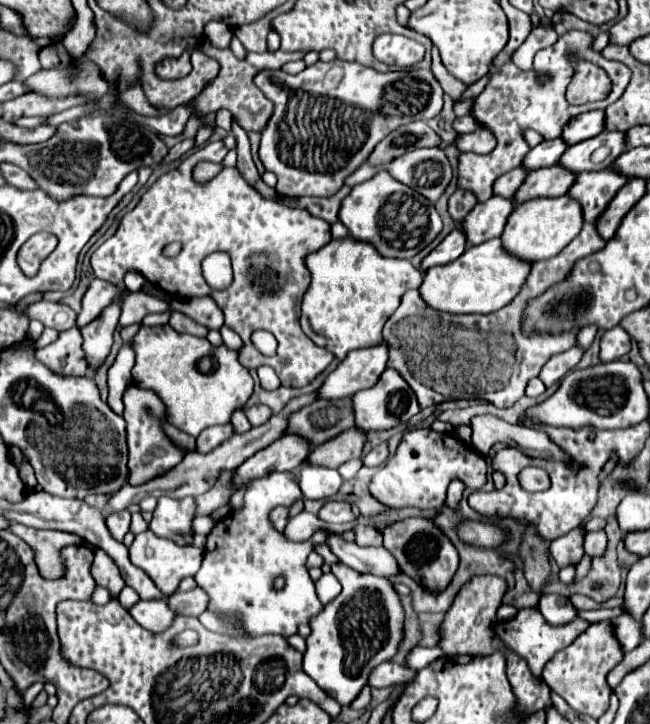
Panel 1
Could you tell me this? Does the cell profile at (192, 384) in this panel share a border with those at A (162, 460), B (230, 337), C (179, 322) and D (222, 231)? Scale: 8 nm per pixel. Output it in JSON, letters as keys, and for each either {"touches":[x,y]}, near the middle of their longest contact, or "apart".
{"A":{"touches":[157,395]},"B":{"touches":[230,348]},"C":{"touches":[184,332]},"D":{"touches":[241,363]}}

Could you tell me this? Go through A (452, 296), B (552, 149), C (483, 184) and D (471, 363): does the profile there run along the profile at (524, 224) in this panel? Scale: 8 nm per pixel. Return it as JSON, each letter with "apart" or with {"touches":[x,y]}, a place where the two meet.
{"A":{"touches":[512,254]},"B":"apart","C":"apart","D":{"touches":[563,248]}}

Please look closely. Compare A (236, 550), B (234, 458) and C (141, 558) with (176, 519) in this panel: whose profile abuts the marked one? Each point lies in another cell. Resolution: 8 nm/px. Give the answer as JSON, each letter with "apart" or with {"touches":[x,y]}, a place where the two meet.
{"A":"apart","B":{"touches":[175,498]},"C":{"touches":[166,538]}}

